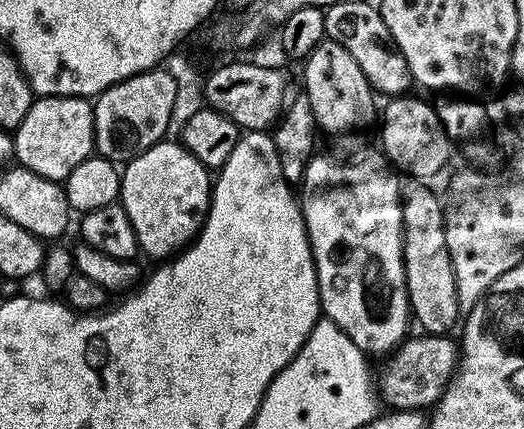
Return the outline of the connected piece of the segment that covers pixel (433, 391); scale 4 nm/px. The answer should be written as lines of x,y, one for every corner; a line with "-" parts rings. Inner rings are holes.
424,335
423,338
412,337
405,344
405,351
398,353
389,371
386,372
385,378
379,384
379,392
382,401
385,401
391,406
390,409
401,412
428,411
436,407
438,401
441,400
443,394
449,388
449,384
456,375
456,370
459,366
459,348
454,344
453,339
444,336

